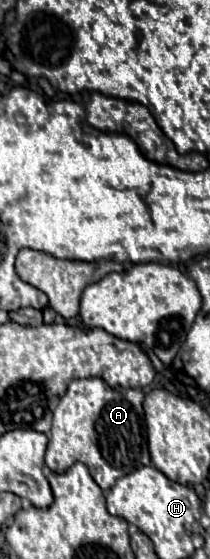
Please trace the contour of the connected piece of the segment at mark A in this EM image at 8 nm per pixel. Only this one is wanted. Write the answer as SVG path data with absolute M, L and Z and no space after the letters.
M76 379L68 385L54 409L46 467L64 473L74 463L84 463L102 491L112 489L116 479L150 465L148 435L144 423L142 389L108 387L102 379Z

